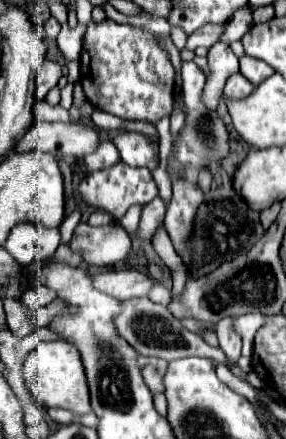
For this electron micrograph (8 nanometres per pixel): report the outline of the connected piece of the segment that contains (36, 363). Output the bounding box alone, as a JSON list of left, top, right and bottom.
[23,340,91,414]

